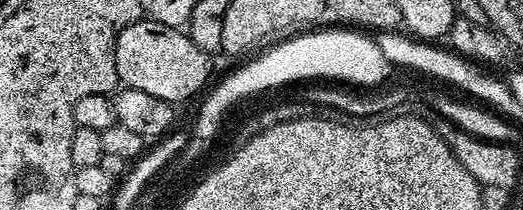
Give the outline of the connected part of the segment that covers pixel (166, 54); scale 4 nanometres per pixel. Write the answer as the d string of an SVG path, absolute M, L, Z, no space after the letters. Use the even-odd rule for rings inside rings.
M149 18L129 24L118 32L114 57L118 79L125 87L144 90L144 94L152 94L152 98L171 102L186 100L198 91L201 93L207 87L206 79L210 76L212 63L211 57L200 51L185 31L169 28Z

